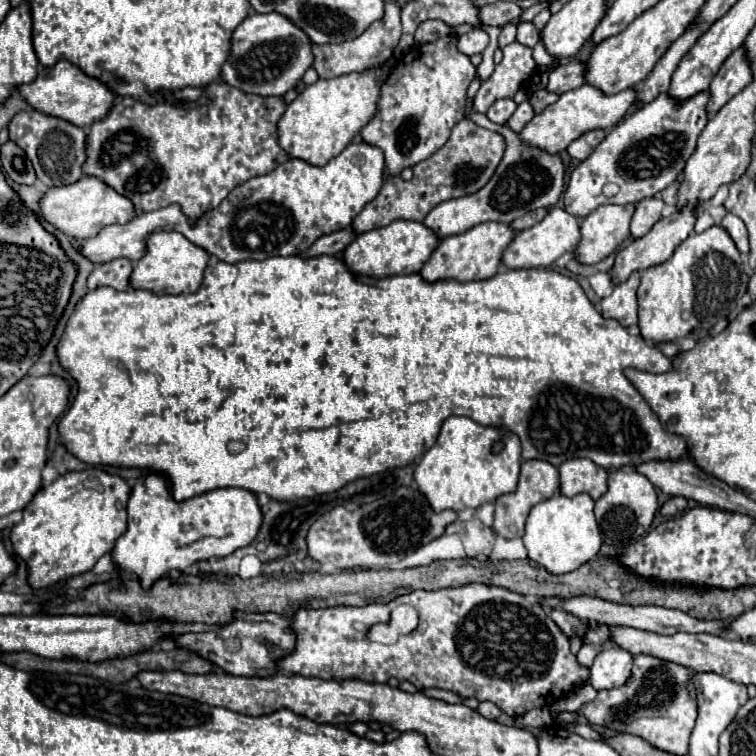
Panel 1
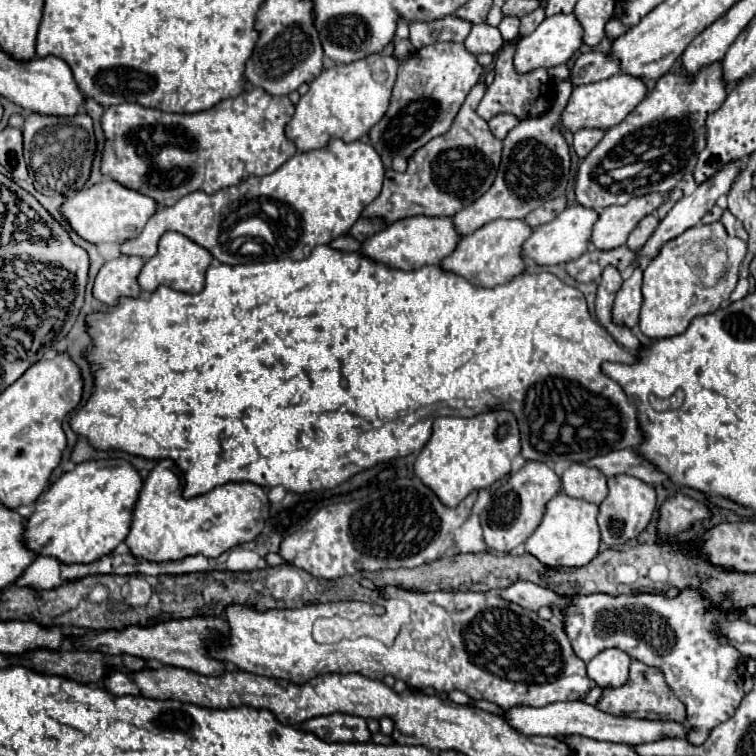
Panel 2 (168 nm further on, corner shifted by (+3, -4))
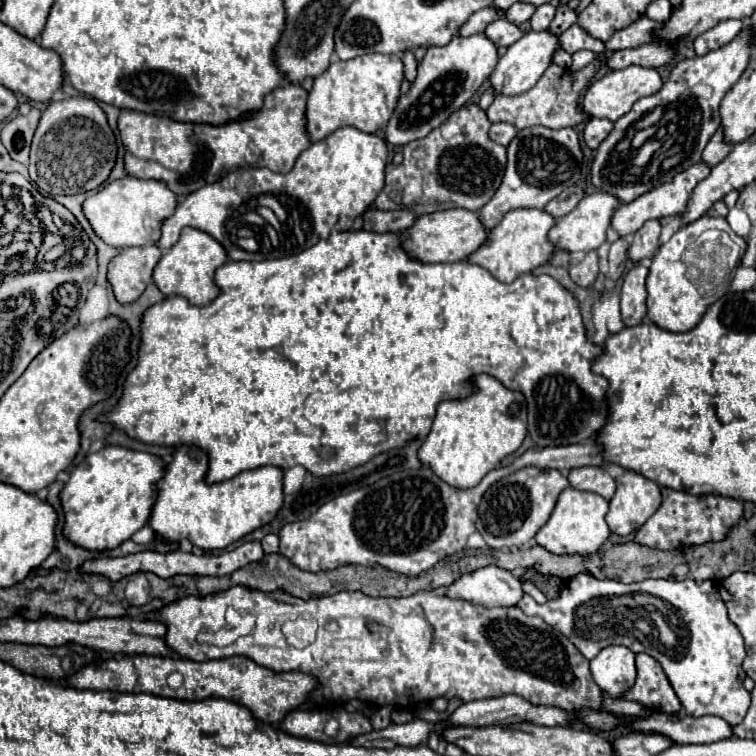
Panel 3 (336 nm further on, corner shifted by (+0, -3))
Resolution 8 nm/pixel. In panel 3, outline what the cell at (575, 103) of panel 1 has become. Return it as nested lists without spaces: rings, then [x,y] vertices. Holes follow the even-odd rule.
[[[628,66],[622,70],[612,70],[606,76],[602,76],[600,80],[596,80],[584,94],[582,106],[584,112],[596,118],[608,118],[612,122],[616,122],[620,116],[624,116],[626,112],[630,112],[632,104],[642,98],[642,96],[650,96],[654,92],[660,90],[662,86],[662,76],[658,74],[656,68],[642,68],[642,66]]]

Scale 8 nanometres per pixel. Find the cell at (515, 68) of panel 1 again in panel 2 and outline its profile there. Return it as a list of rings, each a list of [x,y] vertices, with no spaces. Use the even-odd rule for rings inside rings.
[[[517,41],[507,43],[495,59],[495,81],[487,87],[485,97],[481,99],[477,113],[479,117],[483,117],[485,121],[489,121],[493,115],[497,113],[513,113],[519,119],[527,119],[527,117],[541,117],[549,111],[551,107],[551,81],[547,75],[547,69],[537,69],[537,71],[529,71],[529,75],[517,75],[517,71],[513,71],[513,47]]]

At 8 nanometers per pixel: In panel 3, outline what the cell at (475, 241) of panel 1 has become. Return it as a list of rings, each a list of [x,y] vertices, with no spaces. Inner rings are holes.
[[[536,208],[510,210],[502,218],[502,222],[490,230],[490,244],[470,254],[468,262],[486,268],[496,280],[508,284],[516,280],[520,274],[532,272],[534,268],[546,264],[552,258],[552,254],[556,252],[556,246],[548,240],[548,232],[554,224],[556,224],[556,218],[552,218],[546,210],[536,210]]]

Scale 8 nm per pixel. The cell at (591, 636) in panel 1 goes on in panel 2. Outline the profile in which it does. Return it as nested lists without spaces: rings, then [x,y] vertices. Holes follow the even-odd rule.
[[[685,589],[673,599],[653,593],[619,597],[593,593],[573,597],[573,605],[565,615],[565,629],[573,651],[585,663],[599,651],[615,647],[633,659],[659,667],[667,685],[687,707],[687,723],[693,727],[687,741],[701,745],[713,727],[735,715],[743,699],[743,677],[735,671],[741,655],[713,629],[713,621],[719,617],[735,617],[735,613],[721,613],[693,589]]]

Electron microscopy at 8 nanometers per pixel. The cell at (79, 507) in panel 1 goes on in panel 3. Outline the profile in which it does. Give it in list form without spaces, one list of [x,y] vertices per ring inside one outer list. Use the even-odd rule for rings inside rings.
[[[118,444],[88,454],[86,464],[74,468],[60,494],[66,516],[66,538],[88,550],[112,550],[132,538],[150,518],[158,494],[156,486],[164,478],[164,472],[166,464],[162,458]]]

